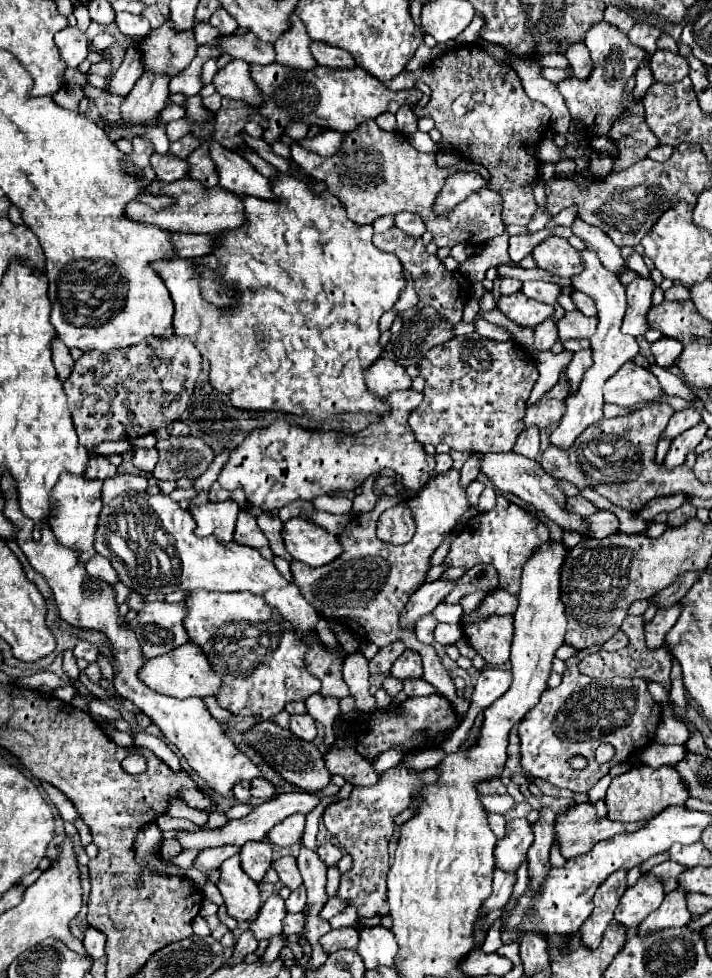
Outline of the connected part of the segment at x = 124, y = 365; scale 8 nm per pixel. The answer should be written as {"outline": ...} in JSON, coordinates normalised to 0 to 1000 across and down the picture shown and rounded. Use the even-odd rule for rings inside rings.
{"outline":[[[243,343],[240,347],[209,345],[195,353],[159,361],[139,361],[139,359],[119,361],[114,367],[105,369],[100,385],[88,392],[88,400],[94,404],[94,414],[103,424],[111,453],[128,461],[133,455],[145,451],[184,449],[215,443],[223,437],[235,437],[237,433],[249,430],[254,422],[263,418],[279,379],[282,379],[282,361],[265,347],[251,343]]]}

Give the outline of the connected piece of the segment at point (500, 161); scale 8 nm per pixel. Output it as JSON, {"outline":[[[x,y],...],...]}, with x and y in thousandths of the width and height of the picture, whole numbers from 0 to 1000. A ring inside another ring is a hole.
{"outline":[[[664,44],[633,48],[622,58],[605,62],[588,73],[566,73],[555,81],[541,83],[541,89],[555,91],[555,93],[580,91],[586,83],[603,87],[605,99],[597,109],[577,107],[580,116],[588,122],[605,120],[611,124],[611,130],[619,134],[622,144],[633,146],[650,161],[667,167],[676,167],[687,173],[690,177],[687,191],[692,191],[698,197],[706,199],[706,228],[709,230],[740,230],[754,214],[754,208],[749,203],[749,187],[757,181],[757,165],[751,161],[749,148],[757,148],[763,134],[768,134],[771,124],[774,124],[774,113],[765,107],[746,103],[740,99],[726,75],[712,64],[690,58],[673,46],[664,46]]]}

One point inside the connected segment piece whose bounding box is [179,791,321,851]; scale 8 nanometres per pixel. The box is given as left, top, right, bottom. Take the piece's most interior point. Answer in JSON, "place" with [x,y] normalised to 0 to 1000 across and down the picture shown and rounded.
{"place":[357,846]}

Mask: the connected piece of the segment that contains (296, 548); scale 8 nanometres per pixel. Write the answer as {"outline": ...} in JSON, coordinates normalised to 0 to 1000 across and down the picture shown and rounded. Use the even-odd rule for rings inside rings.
{"outline":[[[423,529],[400,535],[397,551],[412,572],[437,580],[451,580],[479,567],[479,555],[473,555],[471,547]]]}

